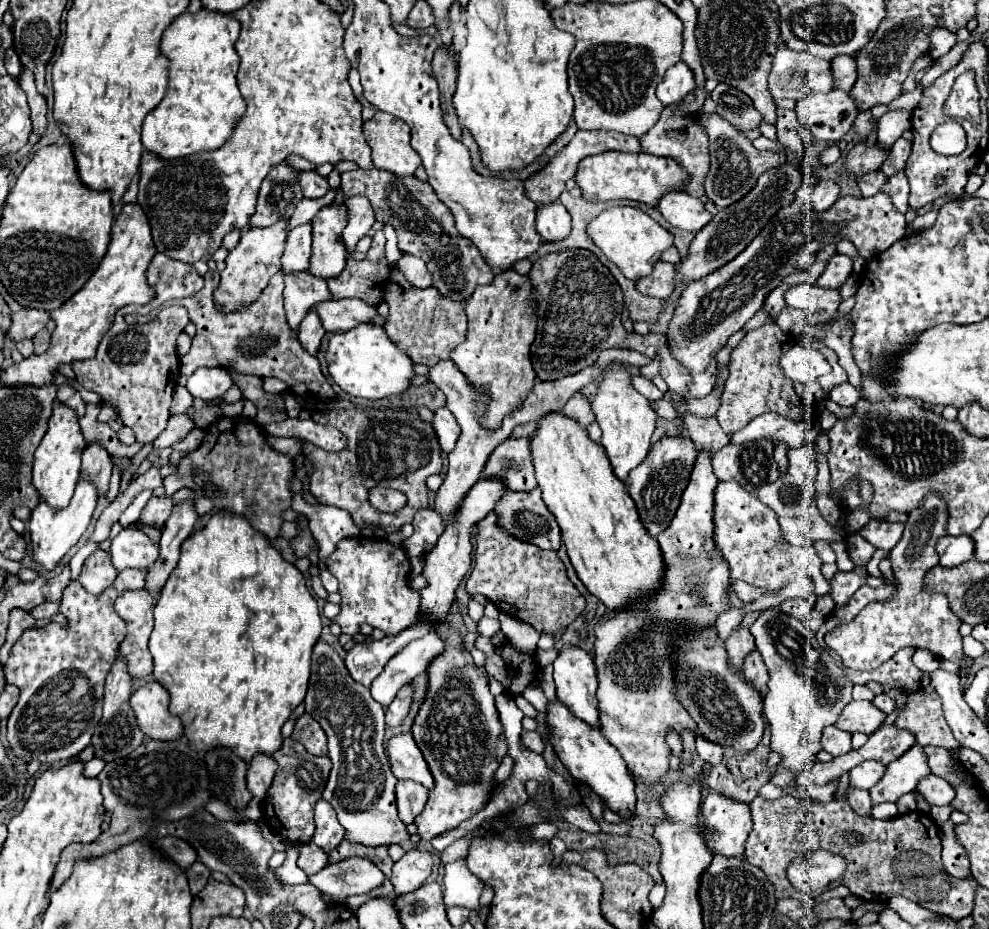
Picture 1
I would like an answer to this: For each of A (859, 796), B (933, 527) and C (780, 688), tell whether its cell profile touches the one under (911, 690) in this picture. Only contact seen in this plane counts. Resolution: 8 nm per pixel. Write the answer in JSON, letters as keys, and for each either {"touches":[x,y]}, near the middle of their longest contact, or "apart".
{"A":"apart","B":{"touches":[885,661]},"C":{"touches":[848,678]}}

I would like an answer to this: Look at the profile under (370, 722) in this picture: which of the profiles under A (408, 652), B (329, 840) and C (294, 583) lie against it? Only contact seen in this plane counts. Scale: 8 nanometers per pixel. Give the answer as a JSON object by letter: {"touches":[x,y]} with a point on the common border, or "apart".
{"A":{"touches":[375,699]},"B":{"touches":[336,815]},"C":{"touches":[310,675]}}

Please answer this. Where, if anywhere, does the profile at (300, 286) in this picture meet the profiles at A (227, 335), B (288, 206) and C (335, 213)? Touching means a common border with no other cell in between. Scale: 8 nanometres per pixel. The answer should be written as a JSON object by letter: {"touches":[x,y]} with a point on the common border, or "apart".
{"A":{"touches":[284,306]},"B":"apart","C":{"touches":[316,276]}}

